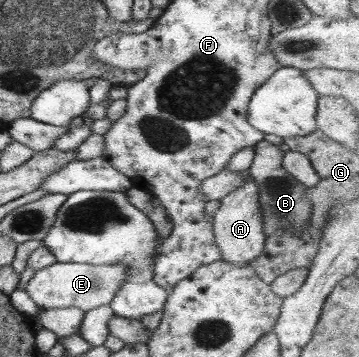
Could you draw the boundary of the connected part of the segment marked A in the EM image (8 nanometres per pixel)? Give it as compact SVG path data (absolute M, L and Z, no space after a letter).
M251 177L246 183L235 187L220 200L212 220L214 239L222 254L222 261L232 265L249 264L264 249L266 234L259 204L258 186Z

